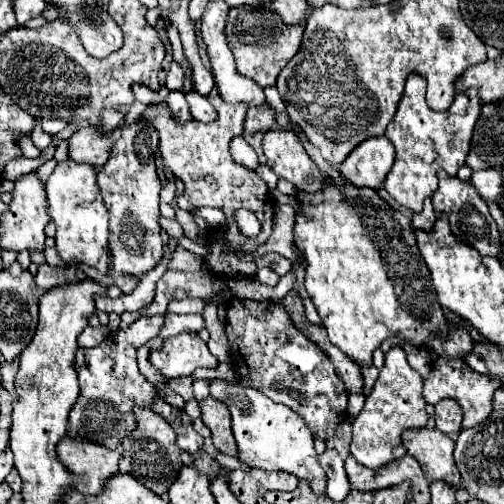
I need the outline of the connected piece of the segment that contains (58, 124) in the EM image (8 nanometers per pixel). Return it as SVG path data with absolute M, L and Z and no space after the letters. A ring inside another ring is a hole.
M43 118L41 126L46 133L55 135L65 129L68 124L60 118Z

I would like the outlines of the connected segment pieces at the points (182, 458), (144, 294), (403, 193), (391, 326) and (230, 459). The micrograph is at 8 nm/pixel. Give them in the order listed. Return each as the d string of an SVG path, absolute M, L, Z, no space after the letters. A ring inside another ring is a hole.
M134 406L134 414L136 414L136 430L122 440L124 454L120 460L120 472L136 476L146 488L150 488L156 494L162 494L176 480L182 466L194 464L192 456L176 446L176 432L162 418L162 414L142 406Z
M170 238L168 240L168 252L162 256L160 264L156 268L152 268L148 274L142 276L142 280L138 282L138 286L130 292L130 294L122 294L119 298L124 306L124 312L138 312L140 308L148 306L154 298L154 288L156 288L156 282L160 280L160 276L166 272L166 266L174 254L174 250L178 248L178 240L176 238Z
M410 74L398 110L386 128L386 138L394 144L396 158L386 176L384 186L398 204L414 212L420 212L424 198L436 192L438 186L436 172L440 168L446 170L450 176L456 176L458 168L466 162L472 130L480 116L480 106L482 106L474 88L456 94L450 108L444 112L430 110L424 94L426 94L426 80L420 74Z
M326 178L324 188L316 194L300 192L298 202L294 242L306 258L306 290L328 330L330 342L346 352L356 364L372 364L372 352L392 334L402 334L402 338L412 344L426 344L434 330L440 330L442 336L448 334L448 324L438 304L430 270L420 256L408 216L394 212L374 188L358 188L348 180L344 180L344 188L340 188L334 178Z
M219 453L216 457L215 460L219 463L219 465L222 468L226 468L226 469L230 469L230 470L234 470L234 469L244 469L246 468L246 465L244 463L242 463L238 457L233 457L233 456L229 456L226 455L224 453Z

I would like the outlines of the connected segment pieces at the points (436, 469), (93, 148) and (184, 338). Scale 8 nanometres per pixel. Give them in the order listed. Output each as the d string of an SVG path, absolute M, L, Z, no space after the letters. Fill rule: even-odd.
M410 428L404 430L402 444L420 462L428 482L444 480L454 488L460 486L460 472L452 458L454 442L446 434L436 428Z
M86 126L78 130L70 140L70 158L102 168L114 146L114 130L104 130L100 126Z
M188 332L166 338L160 350L150 350L150 362L164 378L190 376L196 368L218 366L218 358L210 354L200 336Z

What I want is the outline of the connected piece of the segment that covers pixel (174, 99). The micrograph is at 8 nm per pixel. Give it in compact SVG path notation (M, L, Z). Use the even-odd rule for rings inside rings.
M172 90L166 98L170 110L172 110L172 116L182 120L182 122L188 122L192 120L192 114L190 114L190 108L188 108L188 102L186 102L186 94L182 90Z

